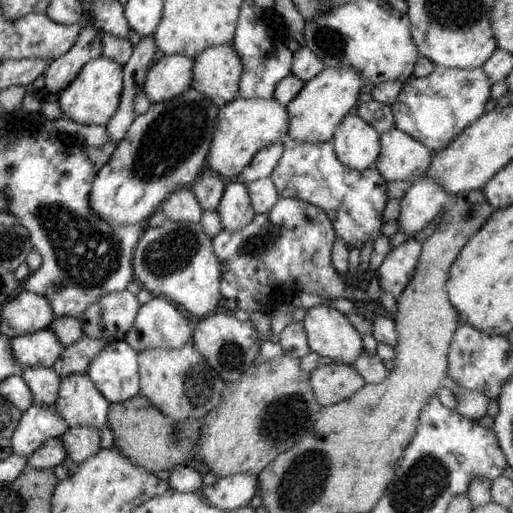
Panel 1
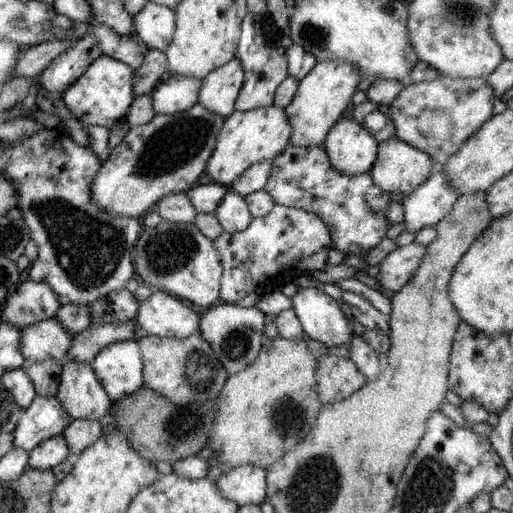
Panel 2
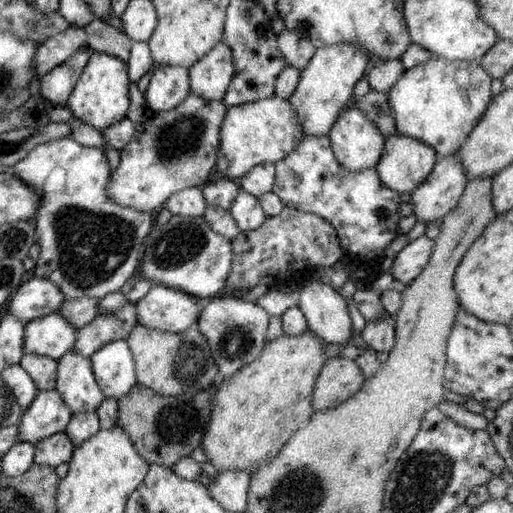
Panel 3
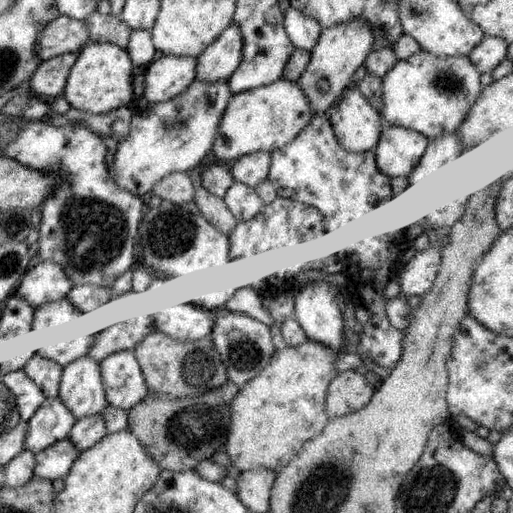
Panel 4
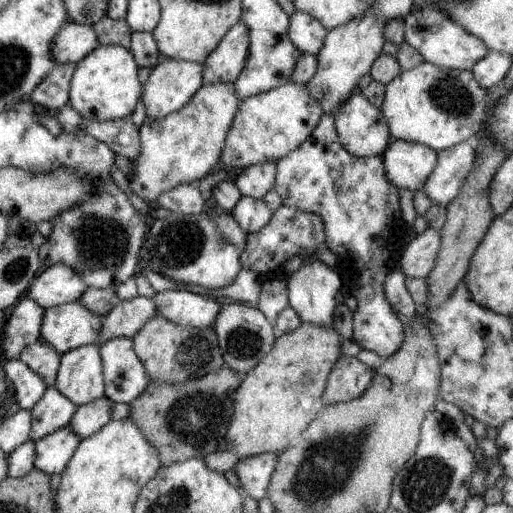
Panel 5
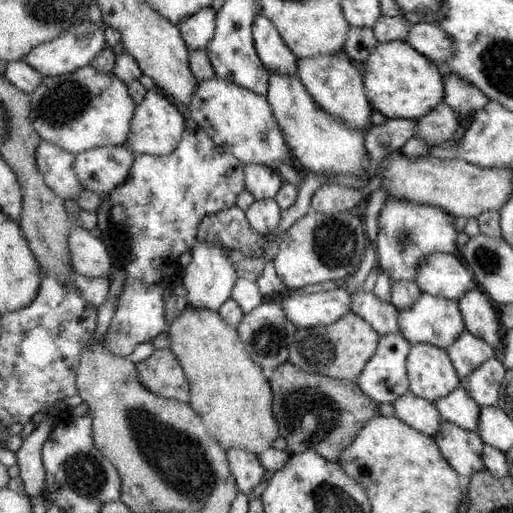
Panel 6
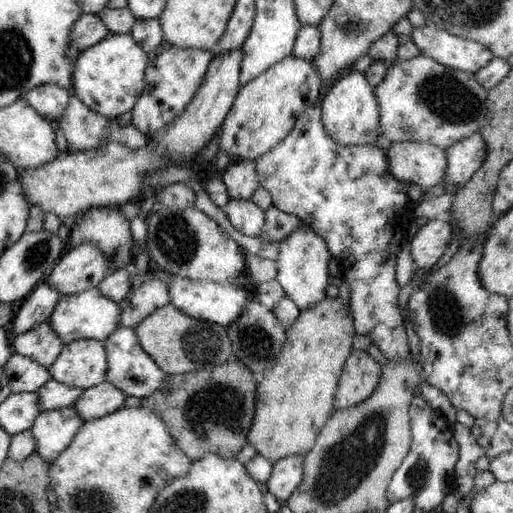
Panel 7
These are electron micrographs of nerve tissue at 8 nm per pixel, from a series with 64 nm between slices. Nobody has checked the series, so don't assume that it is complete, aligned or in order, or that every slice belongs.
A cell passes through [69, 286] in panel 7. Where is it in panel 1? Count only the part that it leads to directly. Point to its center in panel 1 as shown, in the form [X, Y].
[26, 313]

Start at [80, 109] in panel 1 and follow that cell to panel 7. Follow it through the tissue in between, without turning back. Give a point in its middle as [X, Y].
[109, 77]

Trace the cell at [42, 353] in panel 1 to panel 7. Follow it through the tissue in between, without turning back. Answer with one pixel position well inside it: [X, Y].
[89, 316]

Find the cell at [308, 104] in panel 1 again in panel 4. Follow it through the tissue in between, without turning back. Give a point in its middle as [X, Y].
[342, 49]

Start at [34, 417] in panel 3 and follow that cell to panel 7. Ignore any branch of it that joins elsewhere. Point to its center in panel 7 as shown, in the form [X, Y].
[56, 396]

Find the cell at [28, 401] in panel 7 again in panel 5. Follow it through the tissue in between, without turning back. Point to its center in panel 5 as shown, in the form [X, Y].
[16, 431]

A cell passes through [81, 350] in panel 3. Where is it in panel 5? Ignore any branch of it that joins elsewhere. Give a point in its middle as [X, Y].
[124, 321]

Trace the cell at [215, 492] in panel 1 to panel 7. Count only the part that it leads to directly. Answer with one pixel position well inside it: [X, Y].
[285, 477]

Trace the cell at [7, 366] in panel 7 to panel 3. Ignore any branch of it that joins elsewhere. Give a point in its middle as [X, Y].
[23, 387]

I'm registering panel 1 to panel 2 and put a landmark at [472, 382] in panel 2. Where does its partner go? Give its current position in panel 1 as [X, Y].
[473, 375]

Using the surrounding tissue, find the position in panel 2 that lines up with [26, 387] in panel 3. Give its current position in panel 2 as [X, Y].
[28, 387]

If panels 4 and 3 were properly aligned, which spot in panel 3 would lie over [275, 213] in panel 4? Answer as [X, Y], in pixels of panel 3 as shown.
[282, 222]

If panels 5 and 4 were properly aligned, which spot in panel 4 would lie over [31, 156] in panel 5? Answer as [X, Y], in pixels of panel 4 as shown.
[27, 147]

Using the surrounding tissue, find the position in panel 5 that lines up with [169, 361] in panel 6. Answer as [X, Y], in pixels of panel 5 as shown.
[345, 366]

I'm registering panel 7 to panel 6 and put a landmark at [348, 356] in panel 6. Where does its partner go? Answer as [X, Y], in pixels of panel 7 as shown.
[169, 353]

